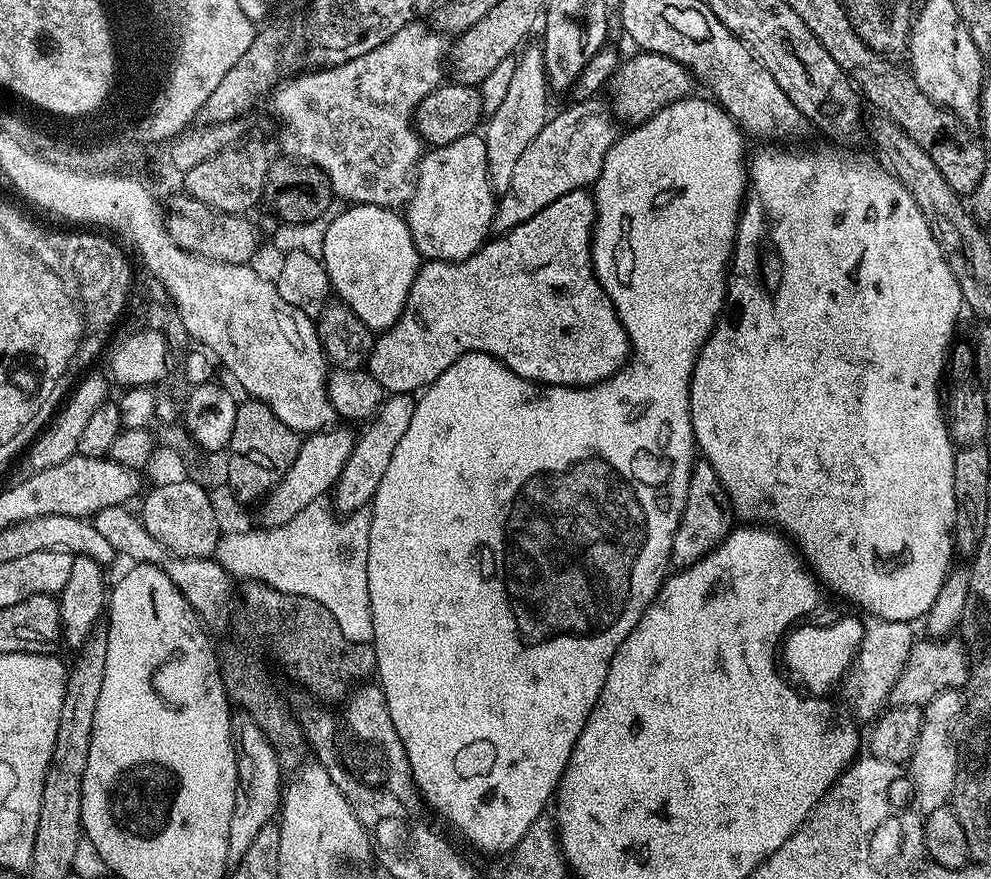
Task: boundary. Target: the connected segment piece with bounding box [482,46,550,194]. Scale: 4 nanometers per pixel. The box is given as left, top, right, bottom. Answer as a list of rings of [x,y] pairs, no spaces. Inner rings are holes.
[[[540,46],[527,48],[519,53],[520,60],[517,59],[514,63],[514,74],[510,76],[510,87],[506,90],[506,98],[502,98],[502,106],[498,106],[498,110],[494,110],[487,117],[482,128],[488,181],[492,191],[497,194],[510,190],[510,181],[518,158],[526,151],[526,146],[530,146],[530,142],[538,138],[538,130],[542,130],[542,126],[550,119],[550,89],[548,75],[544,69],[544,50]]]

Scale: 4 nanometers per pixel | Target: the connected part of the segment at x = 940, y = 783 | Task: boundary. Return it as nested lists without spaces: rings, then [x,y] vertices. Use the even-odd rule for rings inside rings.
[[[955,691],[938,694],[938,698],[923,705],[923,709],[924,725],[910,761],[910,769],[912,768],[912,784],[916,787],[916,800],[920,803],[921,813],[927,814],[945,807],[952,798],[958,755],[957,745],[952,745],[952,727],[955,726],[956,719],[961,719],[962,716],[961,693]]]

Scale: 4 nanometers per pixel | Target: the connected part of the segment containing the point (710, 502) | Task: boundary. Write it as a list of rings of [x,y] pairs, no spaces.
[[[707,462],[693,464],[692,477],[688,483],[686,506],[682,510],[682,518],[678,522],[678,530],[674,530],[671,563],[677,569],[682,569],[706,558],[706,554],[710,554],[727,538],[733,527],[732,503],[722,482],[718,482],[718,474],[714,474],[714,466]]]

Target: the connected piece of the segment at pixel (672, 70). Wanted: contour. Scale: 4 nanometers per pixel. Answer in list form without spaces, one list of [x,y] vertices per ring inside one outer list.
[[[637,51],[636,56],[632,56],[623,61],[612,75],[606,89],[607,95],[612,95],[611,103],[616,103],[615,111],[620,111],[619,119],[625,120],[628,126],[639,126],[645,120],[649,120],[658,110],[670,106],[679,100],[687,100],[693,95],[692,84],[694,77],[688,69],[683,68],[674,58],[666,58],[657,52]]]

